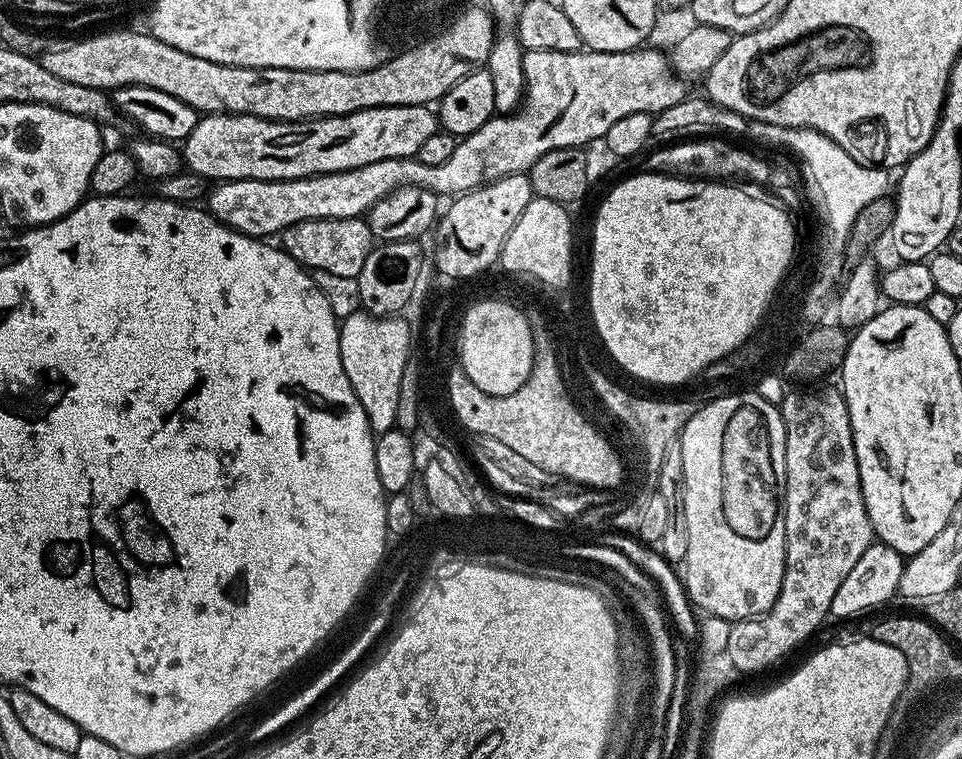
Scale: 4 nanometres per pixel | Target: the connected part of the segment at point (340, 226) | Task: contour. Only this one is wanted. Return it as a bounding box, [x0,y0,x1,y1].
[282,218,374,278]

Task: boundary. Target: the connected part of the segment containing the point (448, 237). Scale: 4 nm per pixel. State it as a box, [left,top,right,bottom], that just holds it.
[434,172,533,280]

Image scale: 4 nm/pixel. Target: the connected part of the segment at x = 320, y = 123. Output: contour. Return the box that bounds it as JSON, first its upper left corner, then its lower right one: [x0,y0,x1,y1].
[182,105,439,181]

